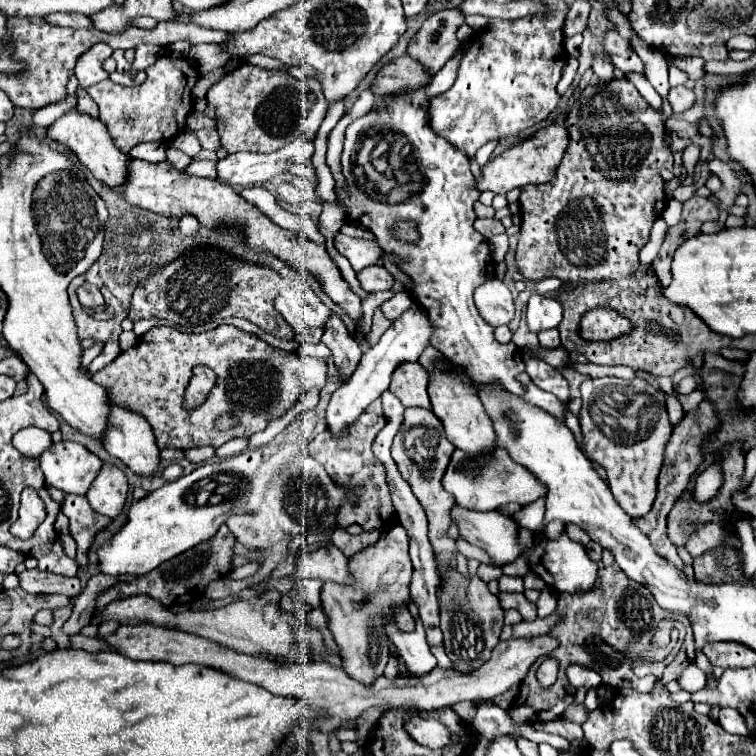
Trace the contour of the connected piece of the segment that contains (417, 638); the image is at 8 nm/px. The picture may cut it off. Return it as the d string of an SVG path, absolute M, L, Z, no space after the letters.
M417 618L414 632L402 632L396 628L394 622L386 624L386 632L390 634L392 644L398 648L398 656L406 662L408 670L414 676L424 676L432 668L436 668L436 658L430 652L430 646L424 636L422 620Z

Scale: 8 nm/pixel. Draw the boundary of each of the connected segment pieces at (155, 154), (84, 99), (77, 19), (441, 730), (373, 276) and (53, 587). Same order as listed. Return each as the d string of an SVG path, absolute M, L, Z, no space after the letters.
M138 144L136 148L132 148L130 156L146 162L162 162L164 152L166 152L166 144Z
M80 88L76 90L76 100L78 100L78 110L84 112L84 114L90 114L92 118L98 116L98 108L96 108L96 102L88 96L86 88Z
M52 14L52 16L46 16L46 20L54 26L68 26L68 28L84 28L84 26L94 26L90 22L90 18L86 16L80 16L80 14Z
M415 715L408 720L406 728L408 728L408 734L412 738L416 738L416 742L420 742L428 748L442 748L444 744L448 744L448 730L444 728L444 724L432 720L432 718Z
M368 266L358 272L358 280L366 292L376 292L376 290L392 290L394 278L384 266Z
M24 570L20 576L20 586L26 592L32 594L64 594L68 598L74 598L80 594L80 582L78 578L58 576L52 572L42 570Z

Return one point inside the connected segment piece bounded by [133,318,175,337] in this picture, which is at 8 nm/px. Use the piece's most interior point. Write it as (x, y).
(140, 328)

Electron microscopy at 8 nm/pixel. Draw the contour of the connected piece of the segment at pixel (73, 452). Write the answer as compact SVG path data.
M70 440L52 442L52 446L38 456L38 460L46 484L72 494L86 494L88 484L92 484L102 466L98 456L82 444Z

